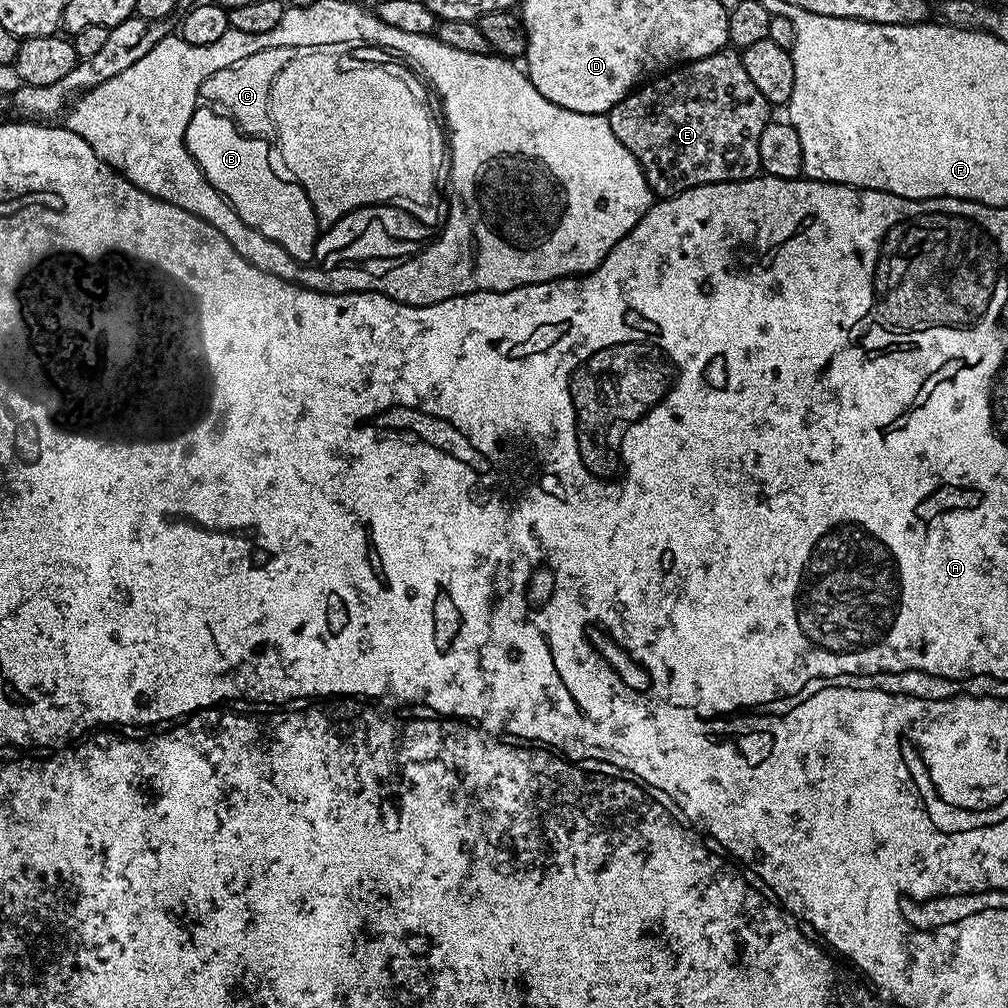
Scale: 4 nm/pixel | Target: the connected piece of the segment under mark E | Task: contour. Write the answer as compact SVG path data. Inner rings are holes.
M721 50L701 60L681 64L631 91L606 113L614 138L634 154L653 197L677 196L694 186L748 180L761 171L758 138L770 123L770 105L746 74L743 55Z

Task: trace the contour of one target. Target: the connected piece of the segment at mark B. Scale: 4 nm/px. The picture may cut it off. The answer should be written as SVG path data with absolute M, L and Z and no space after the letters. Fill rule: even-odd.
M212 106L197 107L186 126L184 139L204 177L227 198L229 207L235 209L244 224L266 234L268 240L278 242L298 263L306 264L316 256L316 211L302 185L288 178L282 180L272 169L268 142L246 135L229 116Z

